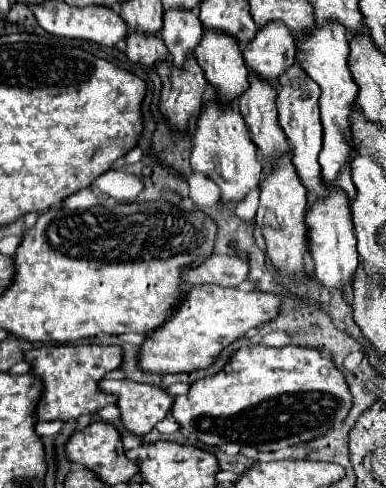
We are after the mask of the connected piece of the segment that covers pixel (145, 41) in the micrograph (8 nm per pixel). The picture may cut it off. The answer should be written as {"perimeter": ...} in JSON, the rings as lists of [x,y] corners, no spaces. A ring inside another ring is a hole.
{"perimeter":[[[129,32],[125,42],[127,42],[127,58],[135,64],[143,64],[151,68],[157,62],[169,58],[169,52],[159,36]]]}

